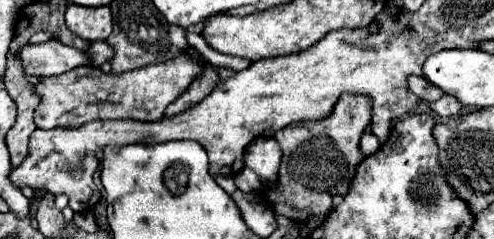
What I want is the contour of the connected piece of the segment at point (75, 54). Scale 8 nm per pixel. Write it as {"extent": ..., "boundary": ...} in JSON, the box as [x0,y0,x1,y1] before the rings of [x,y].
{"extent":[19,41,91,77],"boundary":[[[47,41],[41,45],[25,45],[19,53],[23,69],[27,75],[49,77],[67,73],[75,67],[91,67],[91,59],[85,51],[67,47],[59,41]]]}

